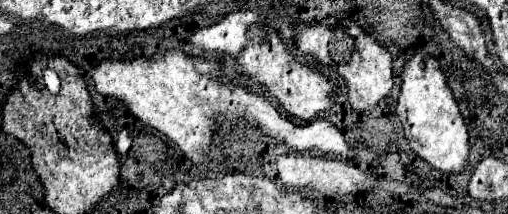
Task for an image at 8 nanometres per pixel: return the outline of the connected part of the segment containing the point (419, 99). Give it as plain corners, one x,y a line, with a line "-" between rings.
411,54
401,74
401,94
397,100
397,116
403,122
411,150
427,164
443,172
463,172
469,156
469,136
459,106
453,98
447,78
437,58
427,54

